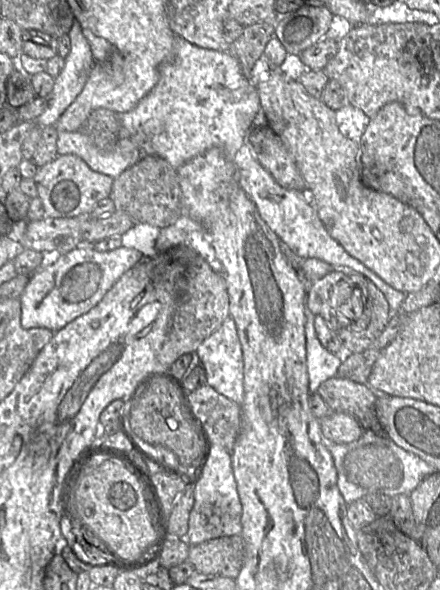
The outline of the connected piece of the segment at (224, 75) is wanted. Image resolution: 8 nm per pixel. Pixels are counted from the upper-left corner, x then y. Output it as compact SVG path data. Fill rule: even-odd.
M176 35L171 57L163 62L159 71L160 77L154 88L145 97L143 97L131 111L121 113L122 128L119 132L120 144L115 152L113 152L113 150L107 150L106 148L104 148L104 151L100 151L93 143L91 143L88 136L78 130L74 132L59 130L57 140L58 155L77 155L82 158L92 170L108 175L112 178L118 177L124 170L148 155L160 156L168 161L175 169L178 169L184 163L193 159L196 155L201 154L212 147L222 148L224 153L232 160L238 149L245 142L245 134L247 130L251 126L266 126L268 123L266 115L260 104L256 85L243 74L238 59L230 52L202 48L187 41L185 38Z

